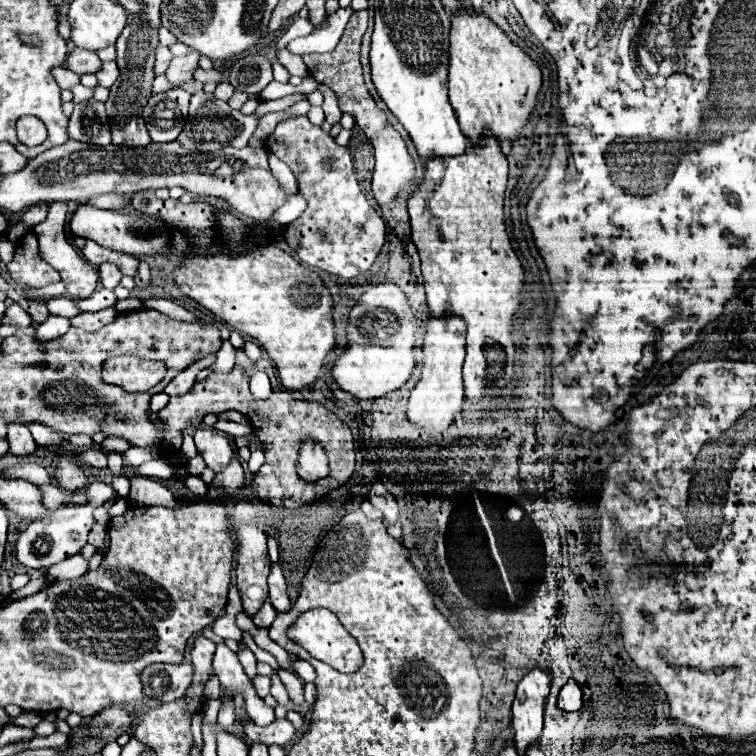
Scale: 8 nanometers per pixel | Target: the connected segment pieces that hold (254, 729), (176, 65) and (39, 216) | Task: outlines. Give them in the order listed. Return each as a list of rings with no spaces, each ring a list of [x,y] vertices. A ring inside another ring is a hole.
[[[276,719],[274,723],[266,725],[266,727],[258,727],[258,725],[250,725],[248,729],[248,737],[250,741],[258,741],[264,745],[280,745],[284,747],[288,741],[292,741],[294,737],[294,727],[288,719]]]
[[[188,51],[182,57],[172,57],[170,67],[166,71],[166,77],[172,85],[180,87],[186,81],[190,81],[194,77],[194,71],[198,69],[198,61],[200,61],[200,53],[198,51]]]
[[[44,203],[44,205],[38,205],[38,207],[30,207],[24,215],[22,215],[22,223],[24,223],[24,227],[26,227],[26,231],[30,231],[38,221],[42,221],[42,219],[46,219],[46,211],[48,211],[48,205]]]

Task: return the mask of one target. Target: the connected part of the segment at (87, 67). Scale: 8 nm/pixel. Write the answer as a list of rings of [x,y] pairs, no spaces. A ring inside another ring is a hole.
[[[74,47],[68,55],[66,55],[66,61],[64,65],[74,71],[76,75],[84,75],[84,73],[96,73],[100,69],[100,59],[94,51],[88,51],[88,49],[80,49],[80,47]]]

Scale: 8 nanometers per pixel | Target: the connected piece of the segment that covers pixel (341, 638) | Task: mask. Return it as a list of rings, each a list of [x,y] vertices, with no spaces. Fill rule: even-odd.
[[[310,609],[298,615],[298,619],[288,627],[286,635],[290,641],[304,647],[312,657],[338,669],[340,673],[354,673],[358,671],[358,667],[362,667],[362,651],[358,643],[352,639],[352,635],[340,625],[340,621],[328,609]]]

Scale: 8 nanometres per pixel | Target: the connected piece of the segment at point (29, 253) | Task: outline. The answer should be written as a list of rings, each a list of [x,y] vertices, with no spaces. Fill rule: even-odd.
[[[34,233],[24,235],[24,245],[16,247],[16,255],[6,267],[10,277],[22,285],[22,287],[46,287],[54,281],[60,281],[60,275],[40,259],[38,255],[38,241],[34,239]],[[30,237],[30,239],[28,239]]]

